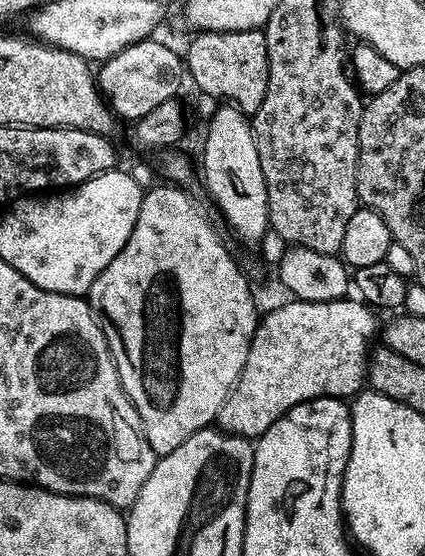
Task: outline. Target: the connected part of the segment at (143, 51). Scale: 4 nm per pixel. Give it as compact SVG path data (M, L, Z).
M147 39L137 41L124 51L112 55L101 62L96 69L98 92L108 102L115 118L122 117L127 123L139 121L148 111L160 107L160 103L175 100L179 96L178 88L184 81L184 61L174 49L169 49L162 41Z

